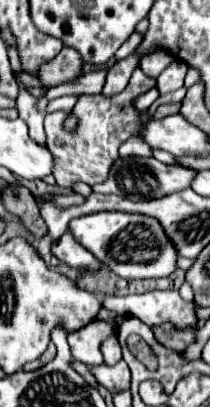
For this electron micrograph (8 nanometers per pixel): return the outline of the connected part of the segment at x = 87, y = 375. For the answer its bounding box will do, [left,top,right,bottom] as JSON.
[70,359,96,387]

